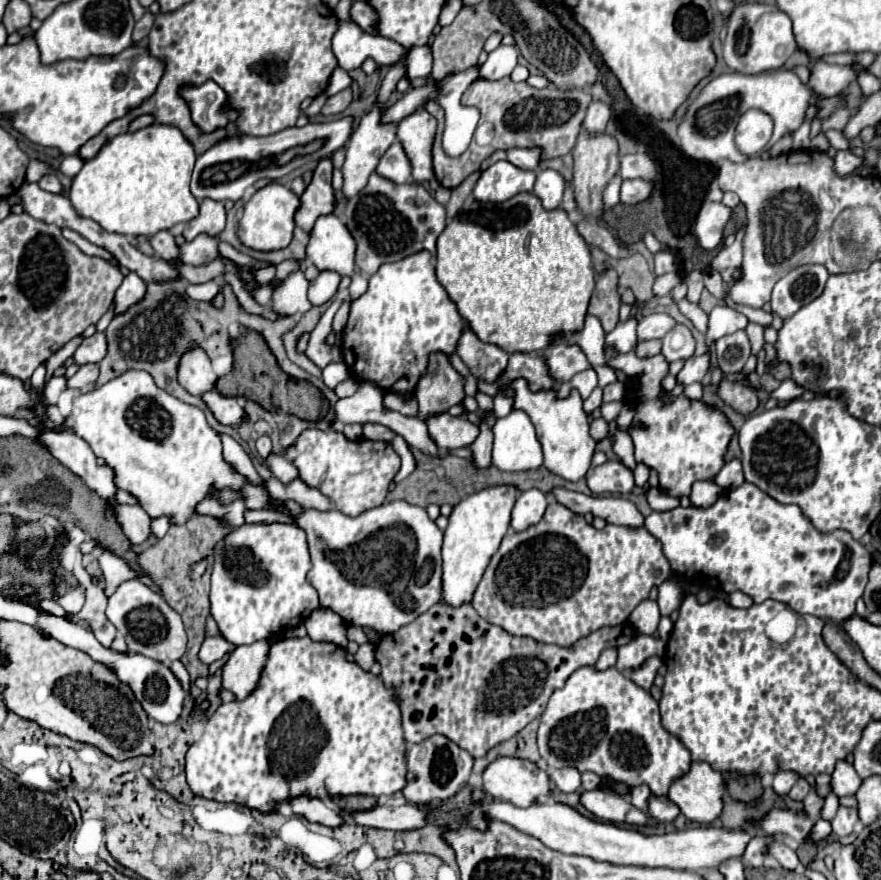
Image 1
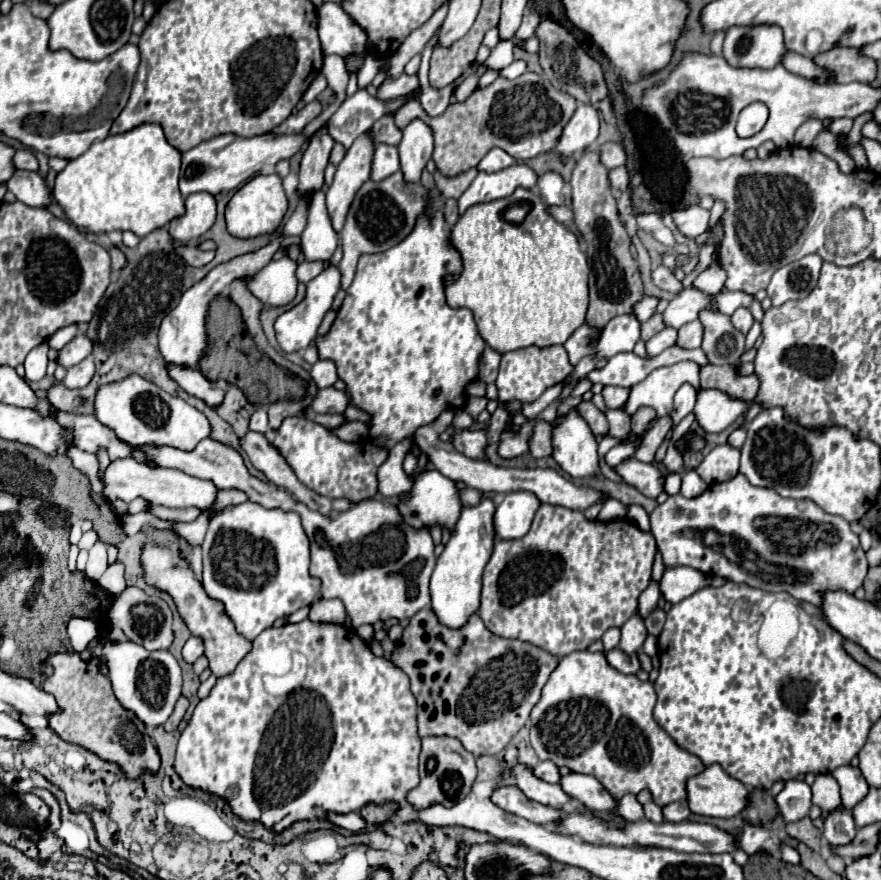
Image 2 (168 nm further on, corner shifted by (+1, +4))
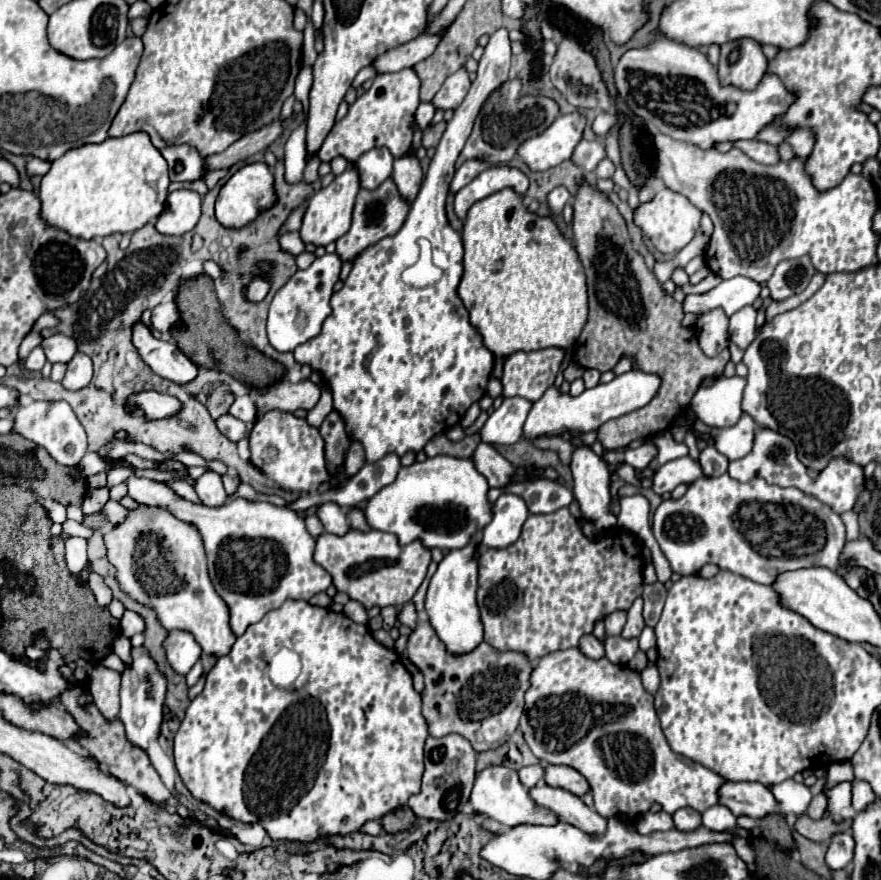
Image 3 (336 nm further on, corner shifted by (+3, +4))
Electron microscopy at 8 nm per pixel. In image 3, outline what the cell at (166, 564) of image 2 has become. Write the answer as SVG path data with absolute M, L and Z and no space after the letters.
M140 506L132 510L124 524L104 528L108 560L116 566L120 588L140 604L152 606L166 630L186 630L194 634L204 654L226 656L236 636L230 628L230 610L214 592L208 572L202 538L194 524L180 522L162 508Z

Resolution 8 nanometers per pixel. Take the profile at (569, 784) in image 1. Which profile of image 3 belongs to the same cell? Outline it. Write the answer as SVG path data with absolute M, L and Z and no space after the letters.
M540 762L540 764L536 764L536 766L526 766L526 768L522 768L518 774L520 774L522 784L524 784L526 788L532 788L532 786L536 786L538 782L544 780L544 764Z

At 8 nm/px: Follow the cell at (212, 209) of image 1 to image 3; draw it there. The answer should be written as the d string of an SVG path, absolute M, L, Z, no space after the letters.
M176 190L168 196L168 210L158 218L156 230L166 236L182 236L198 224L202 214L202 198L192 190Z

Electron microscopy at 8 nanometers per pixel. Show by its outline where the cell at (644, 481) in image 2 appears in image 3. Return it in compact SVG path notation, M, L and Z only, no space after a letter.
M690 456L666 462L652 476L652 490L658 496L670 494L678 484L692 484L702 476L702 468Z

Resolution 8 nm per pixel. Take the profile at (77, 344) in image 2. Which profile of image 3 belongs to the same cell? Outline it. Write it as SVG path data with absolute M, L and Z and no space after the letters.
M54 334L50 338L44 338L42 350L46 352L46 358L50 364L68 364L78 352L78 346L74 338L64 334Z

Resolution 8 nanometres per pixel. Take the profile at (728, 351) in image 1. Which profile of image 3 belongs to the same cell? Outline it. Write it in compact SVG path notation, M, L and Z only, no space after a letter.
M706 312L696 322L696 336L702 352L710 358L728 348L728 316L724 312Z

